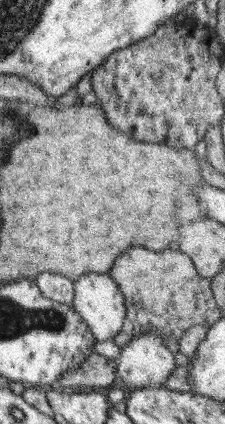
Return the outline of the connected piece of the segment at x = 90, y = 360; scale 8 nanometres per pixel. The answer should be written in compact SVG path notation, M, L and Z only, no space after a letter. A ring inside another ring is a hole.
M96 352L91 353L91 356L87 356L86 359L74 367L70 371L61 373L58 378L59 383L64 386L67 390L100 390L105 389L112 385L115 380L115 372L117 371L117 360L109 360L107 357L100 355Z

